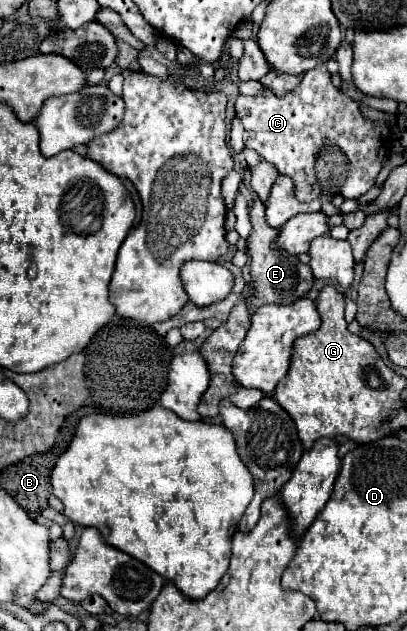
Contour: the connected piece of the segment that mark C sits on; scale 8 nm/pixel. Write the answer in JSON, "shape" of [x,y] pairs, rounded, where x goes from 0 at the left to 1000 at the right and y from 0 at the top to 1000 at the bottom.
{"shape":[[[781,101],[752,114],[747,127],[693,155],[673,152],[663,143],[634,152],[590,149],[580,158],[580,181],[600,197],[604,235],[629,238],[649,254],[668,257],[688,276],[708,276],[722,285],[727,314],[737,320],[762,320],[786,307],[771,285],[771,244],[796,219],[830,225],[865,260],[850,292],[835,298],[845,314],[880,314],[924,292],[943,244],[953,238],[958,203],[948,209],[948,200],[894,187],[880,162],[821,139],[811,114],[796,101]]]}

